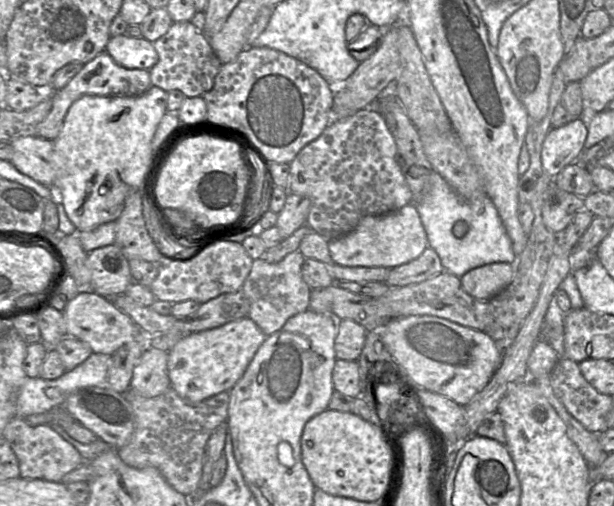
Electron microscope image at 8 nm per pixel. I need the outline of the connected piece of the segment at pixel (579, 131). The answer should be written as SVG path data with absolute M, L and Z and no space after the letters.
M581 118L549 130L543 142L541 159L552 181L565 166L578 161L587 135L588 126Z

